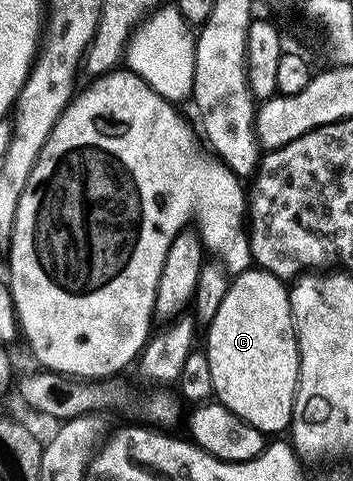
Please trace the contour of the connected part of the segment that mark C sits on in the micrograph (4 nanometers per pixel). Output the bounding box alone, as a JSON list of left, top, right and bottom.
[206,267,302,434]

